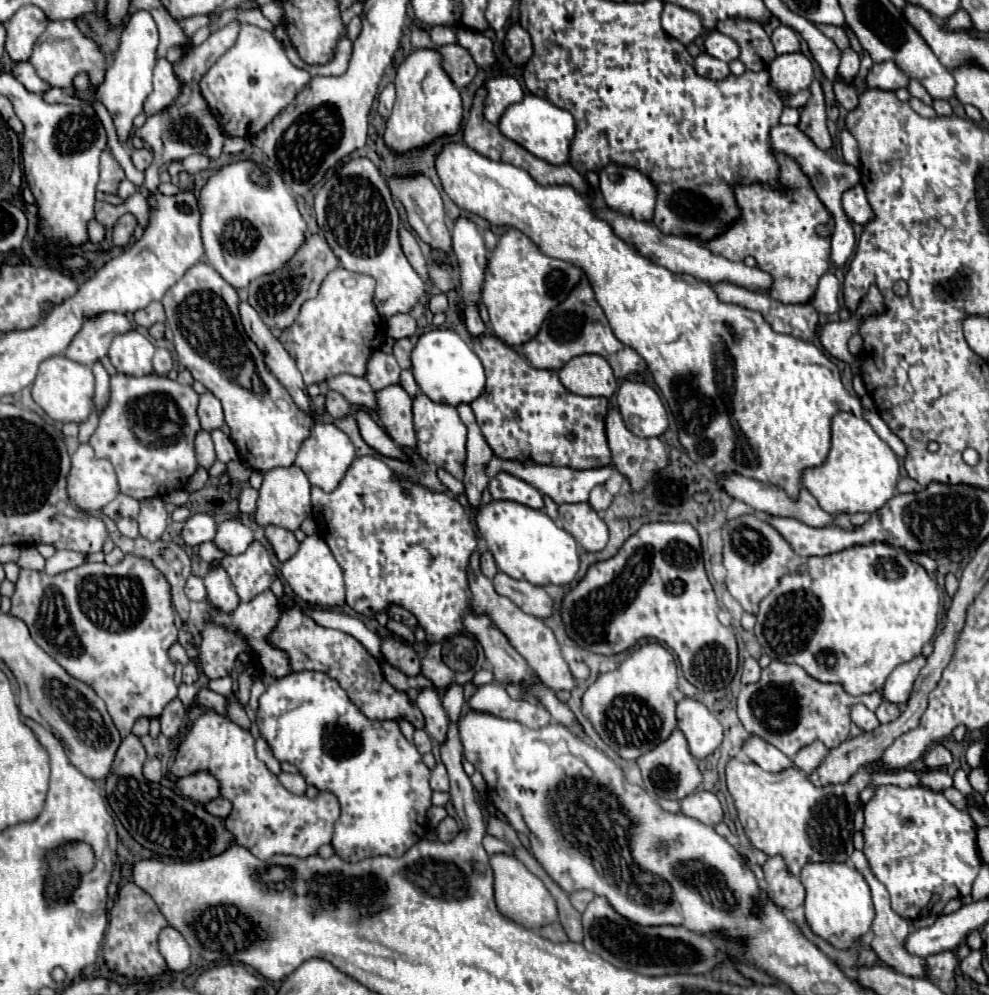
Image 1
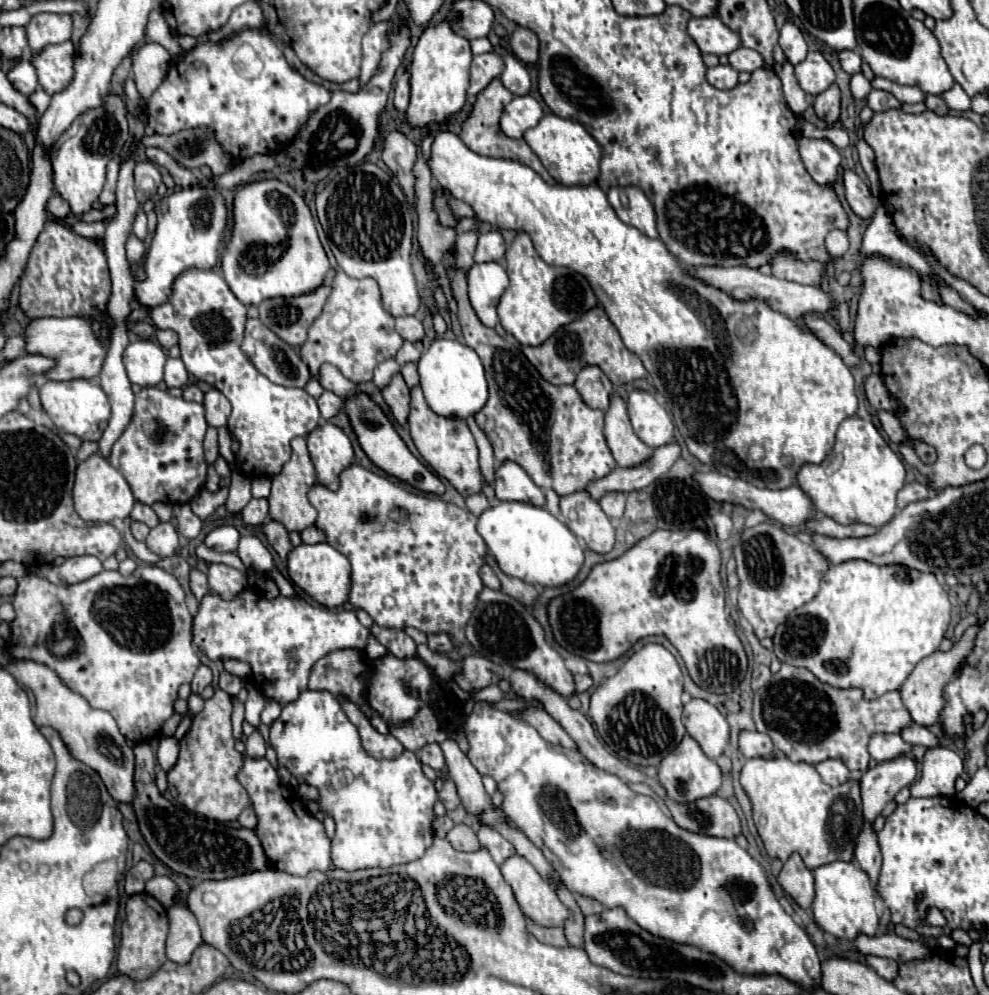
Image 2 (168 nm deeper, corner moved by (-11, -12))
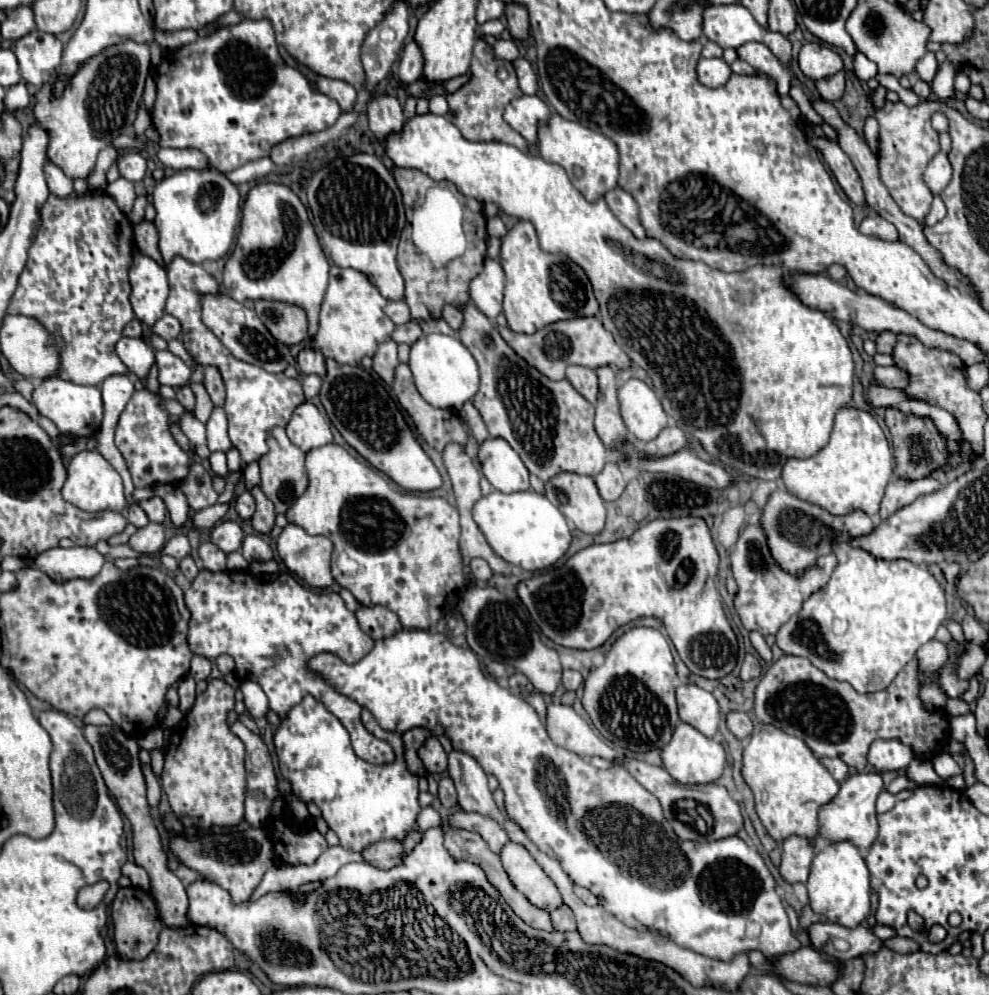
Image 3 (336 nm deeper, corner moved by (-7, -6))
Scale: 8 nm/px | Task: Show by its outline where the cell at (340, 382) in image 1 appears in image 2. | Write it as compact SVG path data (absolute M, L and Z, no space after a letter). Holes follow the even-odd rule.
M323 364L321 366L321 372L319 372L319 382L325 390L341 396L341 398L347 398L351 396L351 392L357 392L357 384L353 384L351 380L347 380L335 366L331 364Z

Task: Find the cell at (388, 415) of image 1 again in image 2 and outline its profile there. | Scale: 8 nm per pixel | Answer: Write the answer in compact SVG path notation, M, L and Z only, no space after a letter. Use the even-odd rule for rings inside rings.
M395 374L391 384L387 388L383 388L383 398L393 414L393 418L397 420L399 426L407 424L407 412L409 412L409 402L411 402L411 392L407 388L407 384L403 382L401 374Z

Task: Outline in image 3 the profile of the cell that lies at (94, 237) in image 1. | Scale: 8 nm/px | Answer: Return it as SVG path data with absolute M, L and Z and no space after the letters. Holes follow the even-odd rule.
M51 160L45 162L43 170L45 170L45 180L51 194L55 194L58 198L65 198L73 192L73 180L67 178L63 170L59 170L59 166L55 166Z

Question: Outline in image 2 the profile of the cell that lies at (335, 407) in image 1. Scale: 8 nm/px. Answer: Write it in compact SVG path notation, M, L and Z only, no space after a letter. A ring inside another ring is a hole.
M323 392L323 396L317 400L319 404L319 410L321 410L321 416L325 420L331 420L333 416L337 416L343 408L343 398L335 396L333 392Z

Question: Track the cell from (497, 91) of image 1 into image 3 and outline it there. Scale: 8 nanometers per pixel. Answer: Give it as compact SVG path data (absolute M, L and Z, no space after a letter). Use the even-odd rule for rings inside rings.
M521 96L509 102L505 108L507 124L517 130L527 142L537 142L537 128L551 116L547 104L539 96Z

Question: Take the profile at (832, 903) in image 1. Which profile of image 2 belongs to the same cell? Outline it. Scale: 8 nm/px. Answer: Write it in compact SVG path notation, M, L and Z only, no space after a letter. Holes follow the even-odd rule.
M831 862L813 870L815 876L815 900L813 914L817 926L839 938L855 940L859 934L875 936L879 928L879 916L875 912L875 888L869 876L855 862Z

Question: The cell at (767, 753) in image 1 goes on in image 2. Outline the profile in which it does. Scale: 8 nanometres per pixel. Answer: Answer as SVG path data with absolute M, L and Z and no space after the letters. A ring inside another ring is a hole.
M741 732L739 734L739 750L743 752L745 758L777 756L771 738L761 732Z

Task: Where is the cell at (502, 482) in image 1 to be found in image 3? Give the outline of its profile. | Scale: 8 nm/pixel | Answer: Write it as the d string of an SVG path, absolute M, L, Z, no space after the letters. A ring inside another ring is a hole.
M487 438L477 452L481 472L501 492L519 492L529 488L529 470L519 454L503 438Z

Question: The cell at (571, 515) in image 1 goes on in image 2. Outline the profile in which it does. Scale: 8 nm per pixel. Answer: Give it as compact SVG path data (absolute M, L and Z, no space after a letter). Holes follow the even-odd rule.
M573 492L563 496L561 518L577 538L583 538L589 550L599 554L613 550L615 528L601 510L599 502L593 500L587 492Z

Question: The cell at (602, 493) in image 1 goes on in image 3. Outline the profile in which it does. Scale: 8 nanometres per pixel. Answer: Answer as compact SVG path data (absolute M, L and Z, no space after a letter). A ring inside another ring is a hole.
M607 462L605 468L595 476L595 484L599 488L601 498L607 500L607 502L617 500L627 486L625 478L623 478L623 472L621 472L617 462Z

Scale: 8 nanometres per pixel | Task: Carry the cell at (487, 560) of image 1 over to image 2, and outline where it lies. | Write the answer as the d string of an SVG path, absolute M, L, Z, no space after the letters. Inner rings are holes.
M483 564L479 574L481 574L481 580L483 580L483 584L485 584L487 588L491 588L491 590L499 590L499 588L501 588L499 578L495 576L495 572L493 572L493 568L491 568L489 564Z

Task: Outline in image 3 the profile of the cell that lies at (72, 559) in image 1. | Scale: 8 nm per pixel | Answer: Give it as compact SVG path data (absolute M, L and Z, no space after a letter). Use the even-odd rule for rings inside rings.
M51 548L33 560L33 568L41 568L55 582L65 582L71 578L93 578L99 574L107 558L97 552L97 548Z

